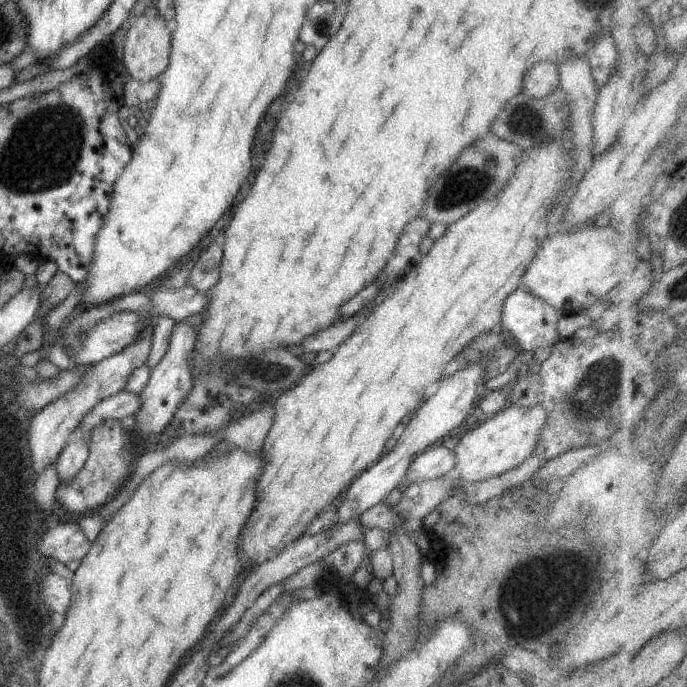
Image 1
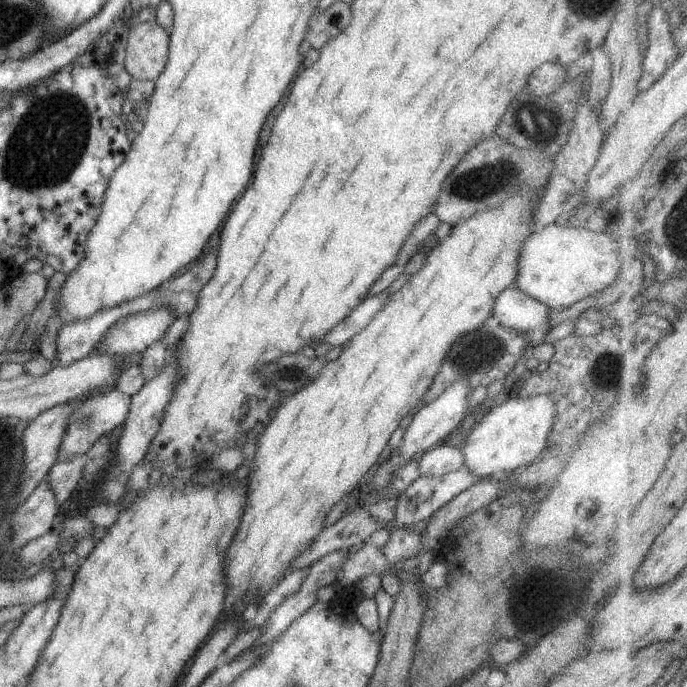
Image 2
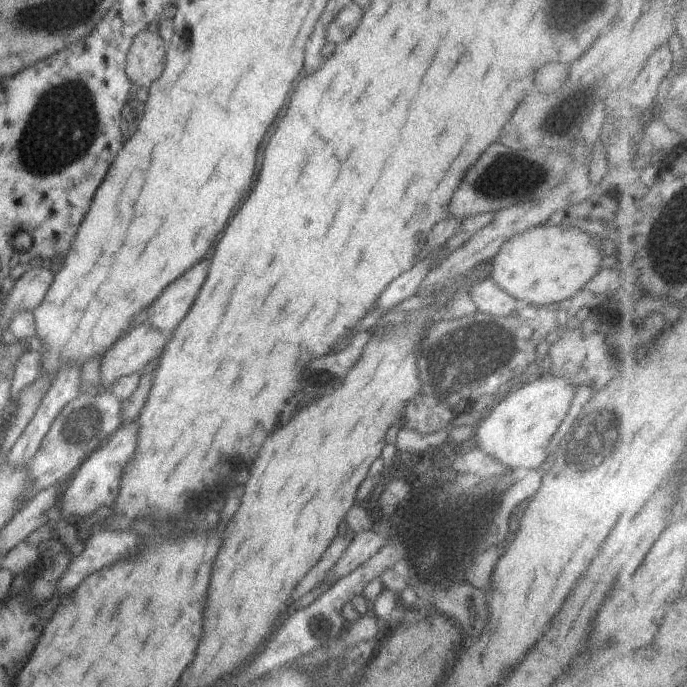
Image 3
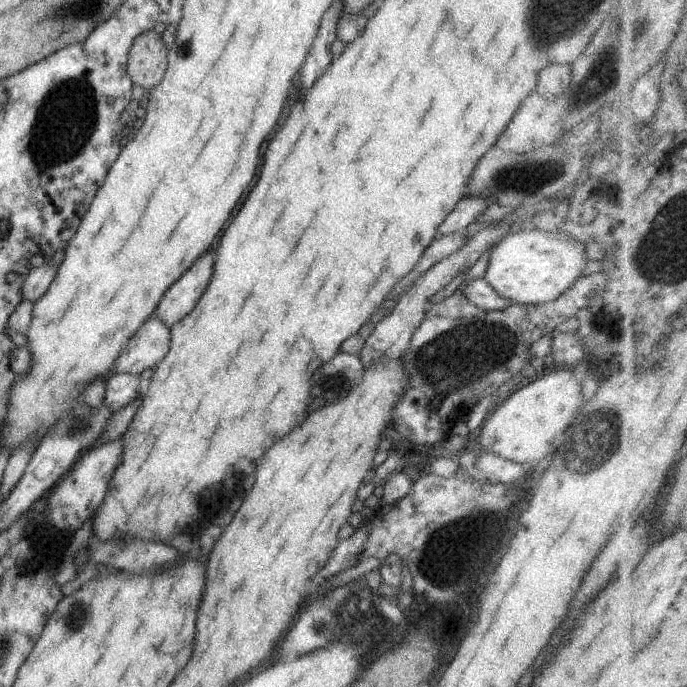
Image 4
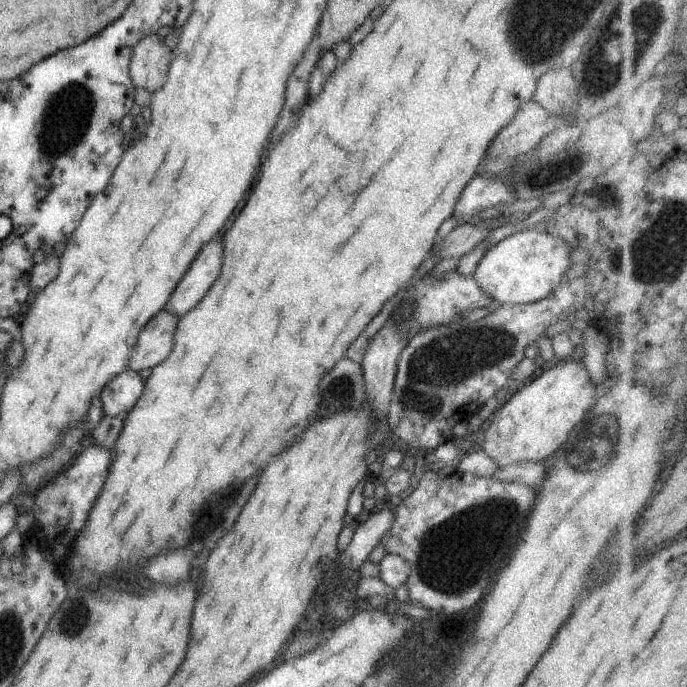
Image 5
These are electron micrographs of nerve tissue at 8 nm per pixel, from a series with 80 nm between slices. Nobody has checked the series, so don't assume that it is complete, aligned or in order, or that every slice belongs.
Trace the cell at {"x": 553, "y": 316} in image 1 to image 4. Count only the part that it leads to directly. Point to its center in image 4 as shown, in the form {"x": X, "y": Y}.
{"x": 478, "y": 292}

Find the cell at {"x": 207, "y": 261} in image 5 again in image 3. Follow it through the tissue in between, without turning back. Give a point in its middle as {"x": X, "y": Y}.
{"x": 165, "y": 312}

